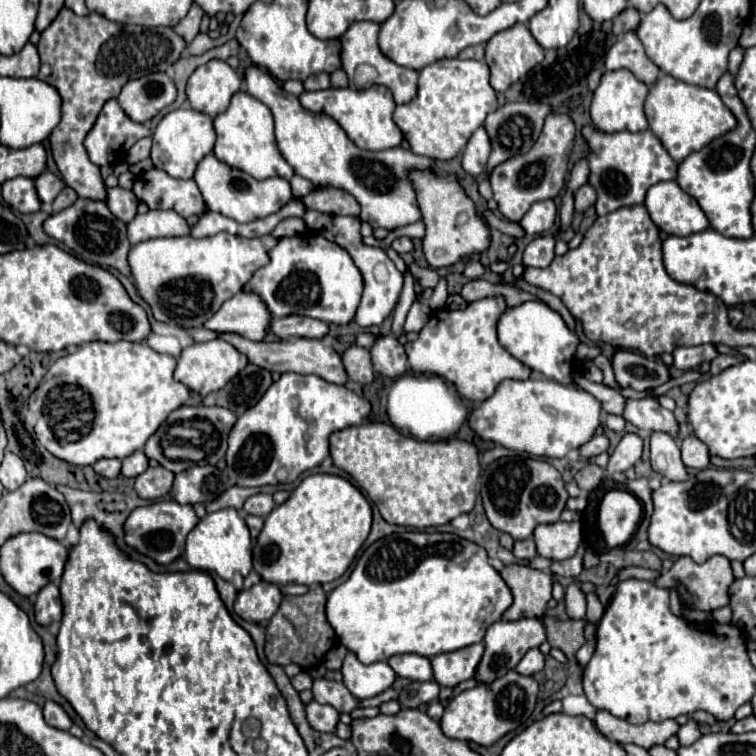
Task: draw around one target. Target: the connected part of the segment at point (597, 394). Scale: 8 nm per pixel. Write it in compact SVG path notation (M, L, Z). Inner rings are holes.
M575 370L572 378L576 385L586 390L586 392L593 394L595 398L598 398L598 400L602 402L604 412L622 414L622 410L624 410L624 406L626 406L626 398L624 398L618 390L612 390L612 388L608 388L608 386L603 383L591 382L580 370Z

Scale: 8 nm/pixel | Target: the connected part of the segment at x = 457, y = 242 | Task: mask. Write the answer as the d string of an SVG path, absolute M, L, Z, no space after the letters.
M414 172L412 182L418 194L422 220L426 222L424 258L430 268L450 266L466 256L482 252L490 244L486 222L478 216L474 202L466 196L456 176L436 176L432 172Z

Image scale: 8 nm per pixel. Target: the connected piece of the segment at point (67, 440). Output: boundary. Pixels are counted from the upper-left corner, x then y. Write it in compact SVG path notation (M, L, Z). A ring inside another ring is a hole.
M144 342L82 344L74 354L58 358L30 396L30 410L38 416L36 438L56 458L78 466L102 458L122 460L142 450L168 414L190 396L188 388L172 378L174 368L172 356L158 354Z

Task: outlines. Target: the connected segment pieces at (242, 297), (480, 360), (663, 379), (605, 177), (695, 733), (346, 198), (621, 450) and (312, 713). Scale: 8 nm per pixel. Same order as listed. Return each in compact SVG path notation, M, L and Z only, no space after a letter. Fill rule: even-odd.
M238 292L204 324L214 332L236 332L248 340L260 342L270 328L270 310L254 292Z
M490 296L470 302L464 310L438 310L432 312L426 326L420 330L416 342L406 344L408 364L414 374L436 374L452 382L460 396L472 402L484 402L502 380L528 380L530 368L510 356L496 338L498 318L506 312L504 296Z
M618 350L612 358L616 382L622 388L634 390L656 390L670 380L670 368L666 364L648 360L642 354Z
M582 128L582 136L590 144L590 184L598 192L596 200L596 212L598 216L604 216L608 212L614 212L624 206L636 206L644 204L644 196L650 186L664 182L664 180L676 180L678 164L670 158L670 154L664 150L660 140L650 132L616 132L606 134L592 128Z
M688 720L688 724L684 724L680 730L678 730L678 740L680 740L680 746L690 746L694 744L702 734L698 730L698 724L694 720Z
M318 188L316 192L300 200L306 204L308 210L338 214L338 216L358 216L360 214L358 202L344 190L336 190L336 188Z
M626 434L610 456L606 466L608 472L624 472L632 468L642 456L642 438L638 434Z
M312 700L310 704L306 704L306 714L308 714L308 722L314 730L318 730L318 732L336 732L340 712L334 710L332 706L322 706L322 704Z

